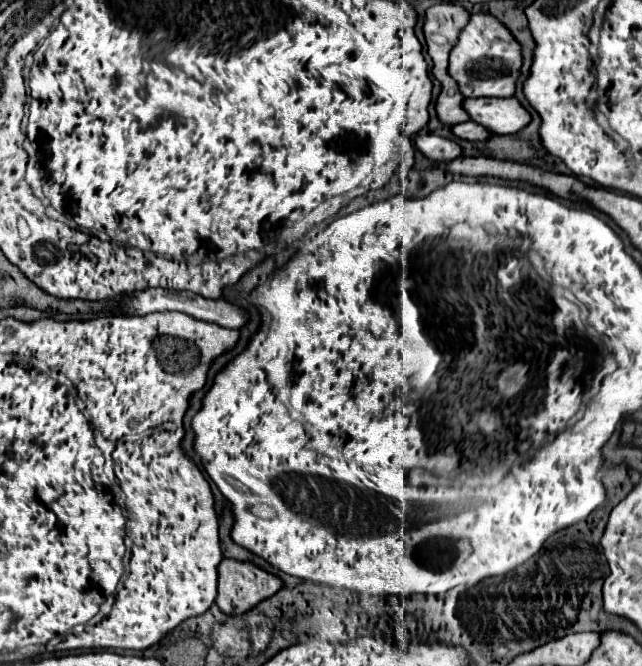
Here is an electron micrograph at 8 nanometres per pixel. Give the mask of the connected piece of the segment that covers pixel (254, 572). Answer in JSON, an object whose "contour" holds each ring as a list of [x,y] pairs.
{"contour":[[[224,558],[218,566],[216,606],[224,614],[244,614],[258,602],[280,590],[282,582],[274,574],[250,564]]]}

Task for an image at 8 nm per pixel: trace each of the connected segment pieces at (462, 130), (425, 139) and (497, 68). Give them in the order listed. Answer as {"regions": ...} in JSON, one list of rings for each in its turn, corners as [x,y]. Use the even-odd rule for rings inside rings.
{"regions":[[[[462,122],[462,124],[458,124],[458,126],[452,126],[452,132],[454,132],[458,138],[462,138],[462,140],[472,140],[472,142],[488,140],[488,138],[492,136],[486,128],[478,126],[478,124],[474,124],[474,122]]],[[[418,134],[416,148],[434,162],[448,162],[462,154],[462,148],[456,142],[436,136],[436,134]]],[[[472,14],[466,28],[462,28],[448,60],[448,72],[458,82],[460,92],[466,98],[478,96],[514,96],[516,78],[520,72],[522,56],[520,44],[512,38],[502,22],[490,14]]]]}

